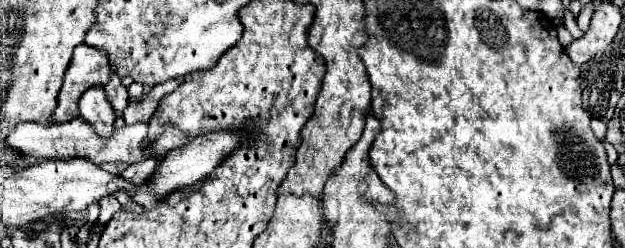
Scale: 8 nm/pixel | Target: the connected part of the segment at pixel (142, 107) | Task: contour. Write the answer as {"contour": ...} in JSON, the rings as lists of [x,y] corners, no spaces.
{"contour":[[[184,78],[172,80],[172,82],[162,82],[160,86],[154,86],[142,102],[130,102],[130,104],[124,108],[124,112],[122,112],[124,122],[126,122],[128,126],[130,126],[130,124],[136,124],[136,122],[148,122],[148,120],[152,118],[152,114],[158,110],[160,100],[162,100],[166,94],[174,92],[182,82],[184,82]]]}

